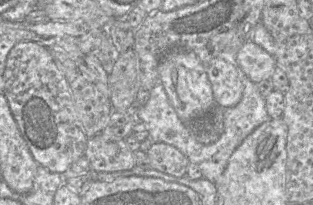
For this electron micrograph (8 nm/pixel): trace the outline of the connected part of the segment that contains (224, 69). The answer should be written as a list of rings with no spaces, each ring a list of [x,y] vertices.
[[[220,56],[210,59],[203,65],[217,106],[222,109],[236,106],[242,98],[244,89],[238,66]]]

